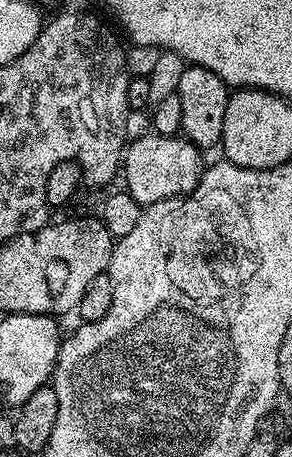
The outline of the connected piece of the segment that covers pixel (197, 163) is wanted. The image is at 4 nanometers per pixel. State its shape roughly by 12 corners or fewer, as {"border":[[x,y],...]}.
{"border":[[146,131],[123,150],[124,188],[142,207],[188,197],[202,150]]}

